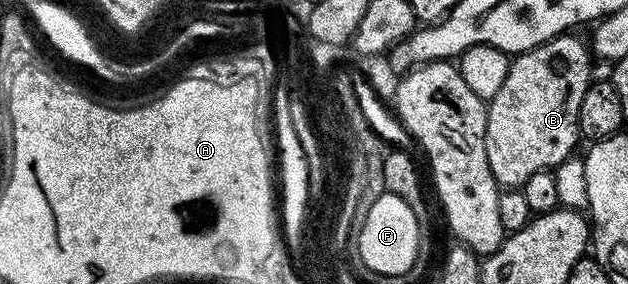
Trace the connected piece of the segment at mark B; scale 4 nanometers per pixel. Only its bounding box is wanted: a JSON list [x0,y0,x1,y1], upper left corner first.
[486,34,592,188]

